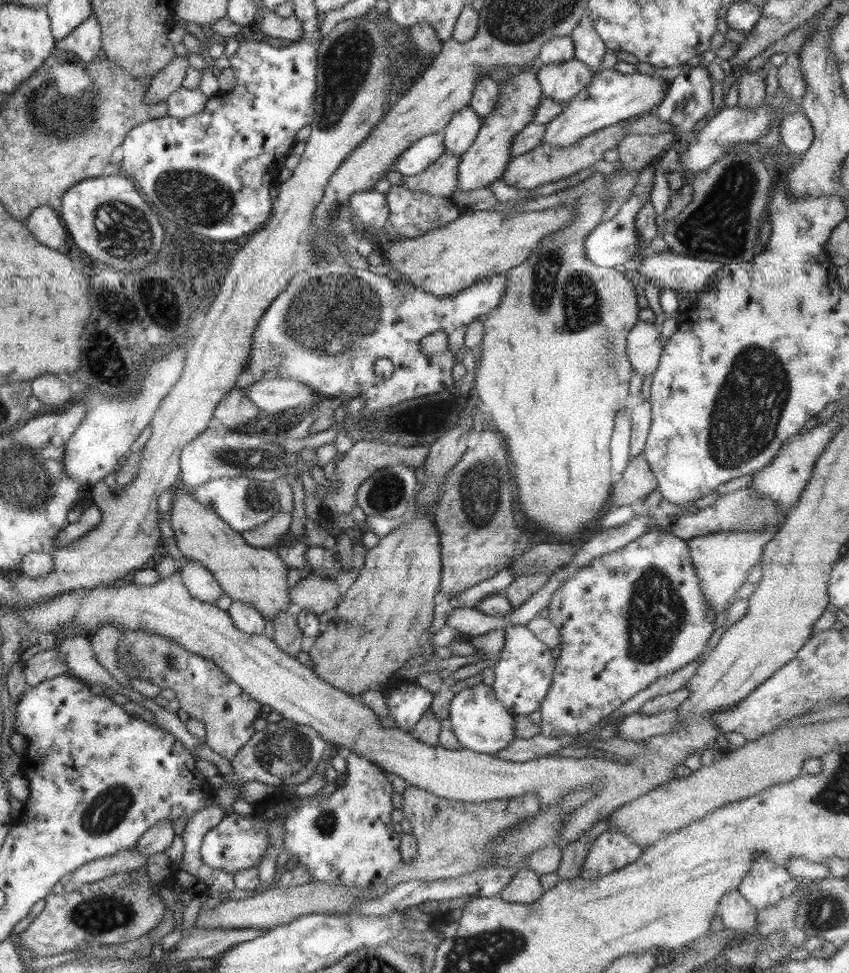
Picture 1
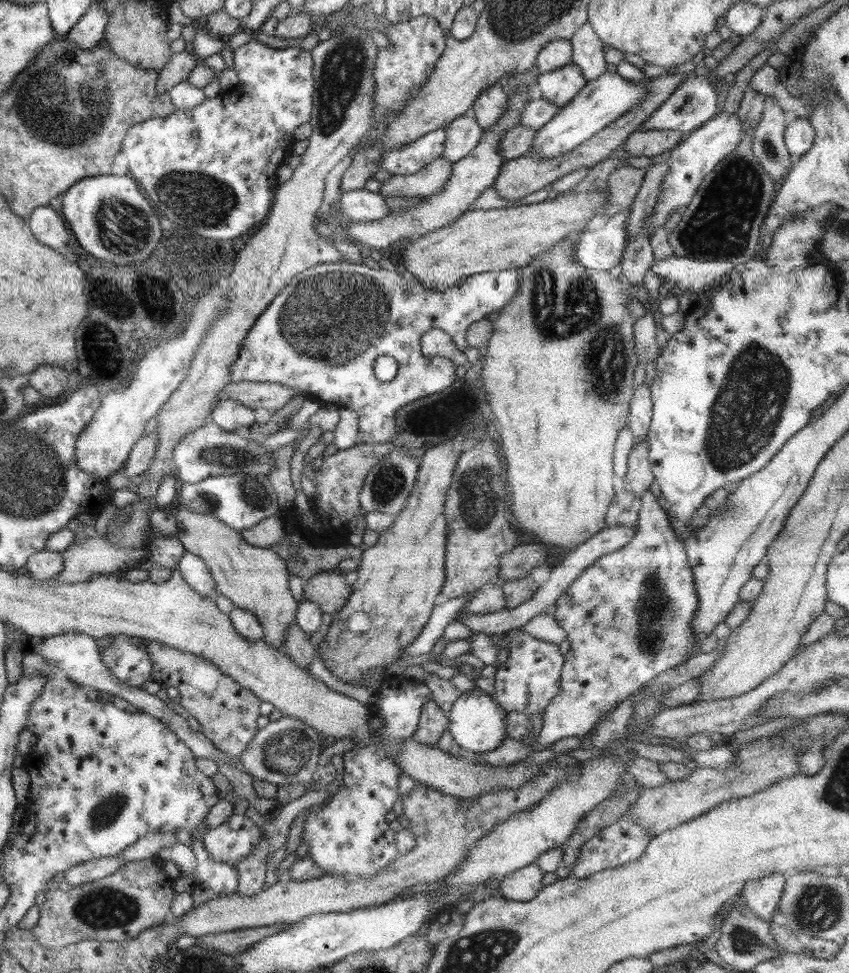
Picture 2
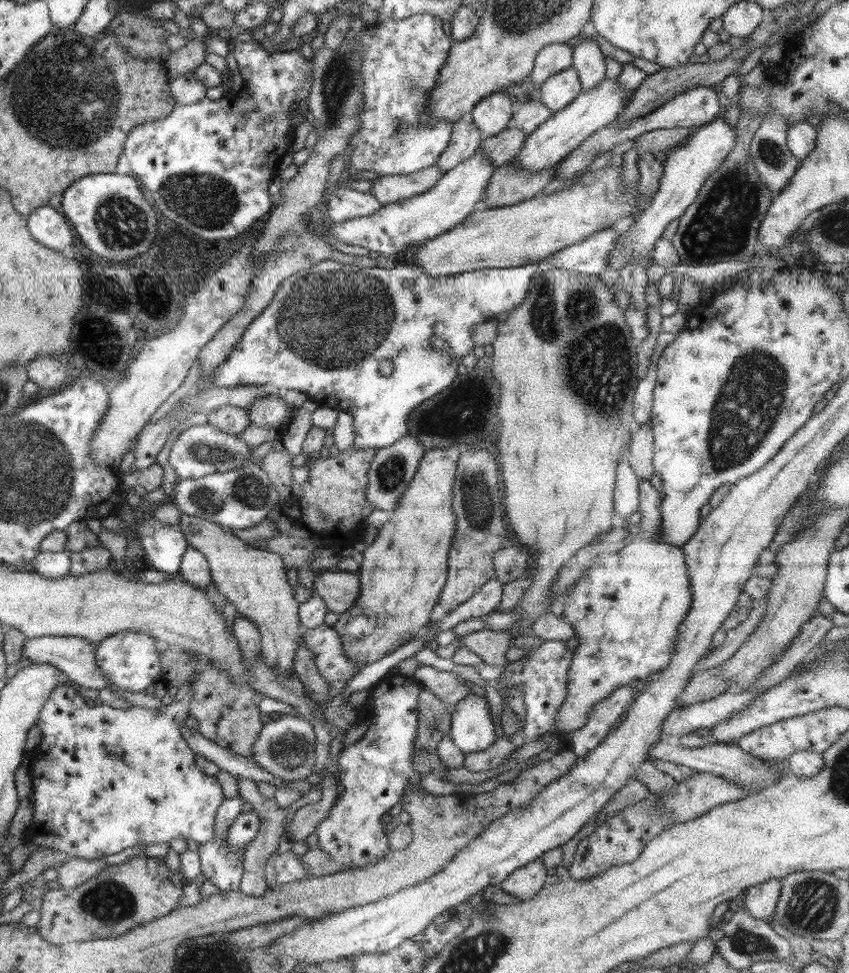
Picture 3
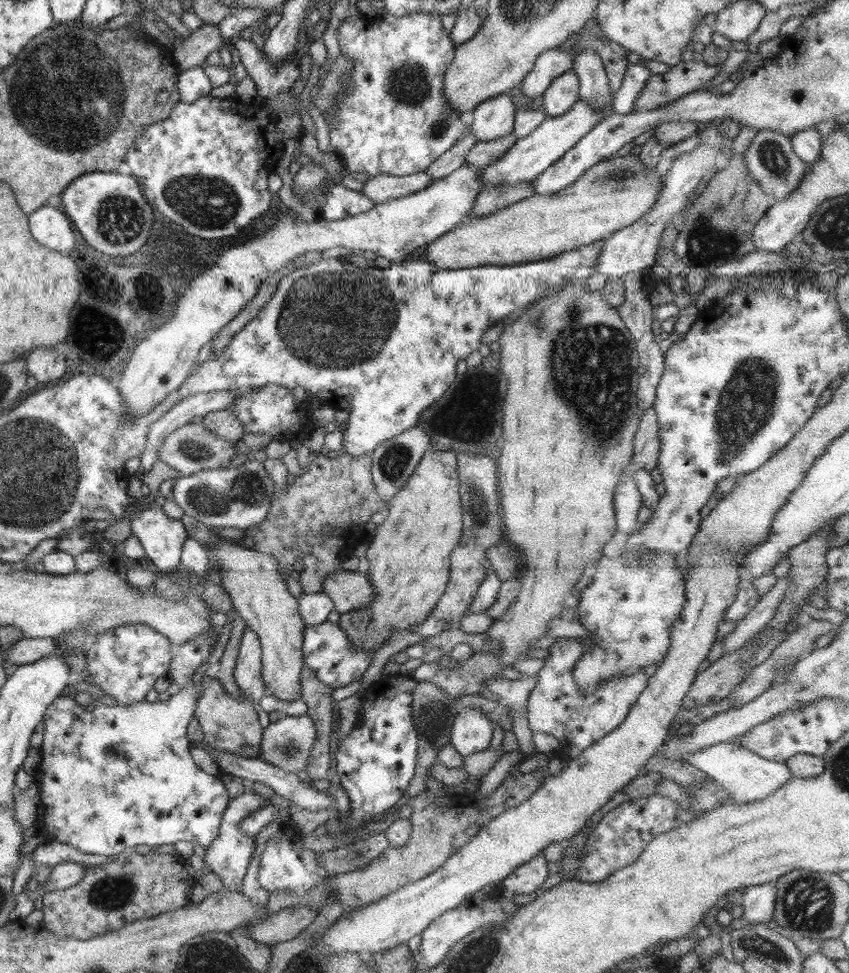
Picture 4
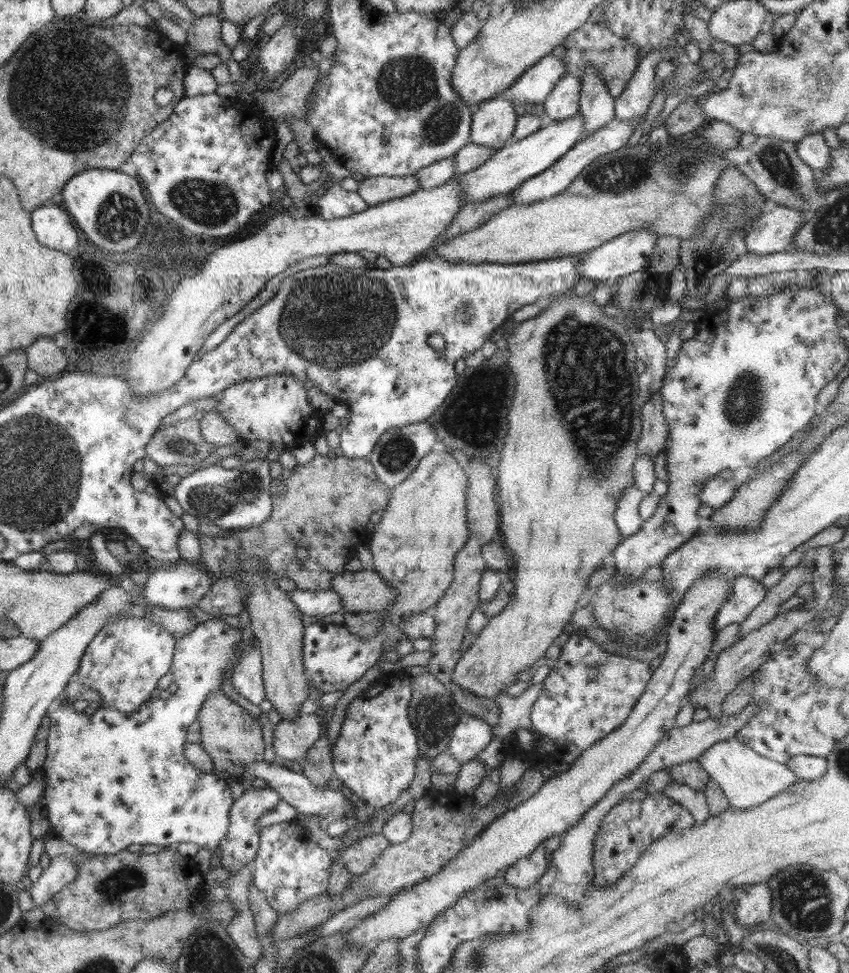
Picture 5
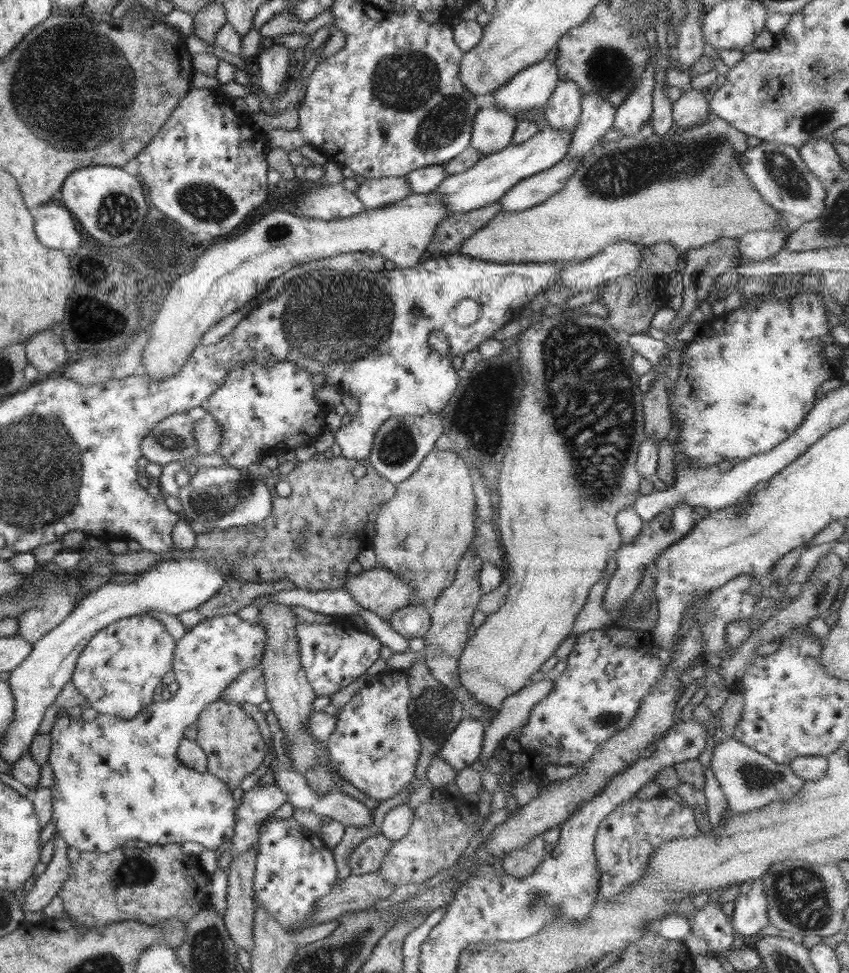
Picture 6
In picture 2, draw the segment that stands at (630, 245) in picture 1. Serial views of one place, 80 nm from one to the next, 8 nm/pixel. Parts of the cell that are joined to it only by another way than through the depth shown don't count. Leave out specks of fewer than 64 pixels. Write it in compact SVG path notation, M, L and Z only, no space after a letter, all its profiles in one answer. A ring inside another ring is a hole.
M628 210L617 212L608 218L605 227L597 230L586 229L575 238L575 259L580 266L587 269L609 271L621 263L625 244L627 243L627 232L624 223L627 222Z

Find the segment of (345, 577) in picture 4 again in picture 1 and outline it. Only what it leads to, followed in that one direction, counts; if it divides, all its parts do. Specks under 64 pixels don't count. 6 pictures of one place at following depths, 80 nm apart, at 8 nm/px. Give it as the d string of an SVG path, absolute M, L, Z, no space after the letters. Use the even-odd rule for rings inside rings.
M314 572L306 574L295 587L289 588L289 602L322 616L326 610L331 610L340 602L340 590L335 579L322 578Z

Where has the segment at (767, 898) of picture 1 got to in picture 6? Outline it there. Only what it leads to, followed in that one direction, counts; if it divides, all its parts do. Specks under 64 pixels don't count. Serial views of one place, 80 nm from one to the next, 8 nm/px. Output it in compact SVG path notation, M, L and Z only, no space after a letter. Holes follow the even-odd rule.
M761 881L742 883L732 916L733 929L746 938L760 937L762 928L770 926L766 898Z

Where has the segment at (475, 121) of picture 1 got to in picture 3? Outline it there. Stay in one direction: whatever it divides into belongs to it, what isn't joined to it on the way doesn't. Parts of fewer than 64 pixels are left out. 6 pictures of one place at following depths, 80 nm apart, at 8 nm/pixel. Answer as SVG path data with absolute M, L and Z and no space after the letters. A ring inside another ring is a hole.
M469 117L455 121L450 142L438 158L436 165L444 172L452 170L457 164L464 162L479 150L482 138L481 132Z

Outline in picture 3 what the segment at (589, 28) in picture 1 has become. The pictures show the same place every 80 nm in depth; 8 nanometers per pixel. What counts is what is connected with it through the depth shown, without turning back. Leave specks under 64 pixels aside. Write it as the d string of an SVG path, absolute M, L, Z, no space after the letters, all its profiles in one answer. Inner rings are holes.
M584 35L573 47L571 67L577 70L582 91L594 88L606 78L605 56L590 35Z

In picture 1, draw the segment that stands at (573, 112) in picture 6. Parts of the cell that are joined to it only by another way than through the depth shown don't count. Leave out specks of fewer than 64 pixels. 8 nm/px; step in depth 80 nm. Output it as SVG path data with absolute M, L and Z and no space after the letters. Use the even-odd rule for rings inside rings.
M574 57L561 63L540 64L535 68L544 96L568 102L590 84L593 70Z

